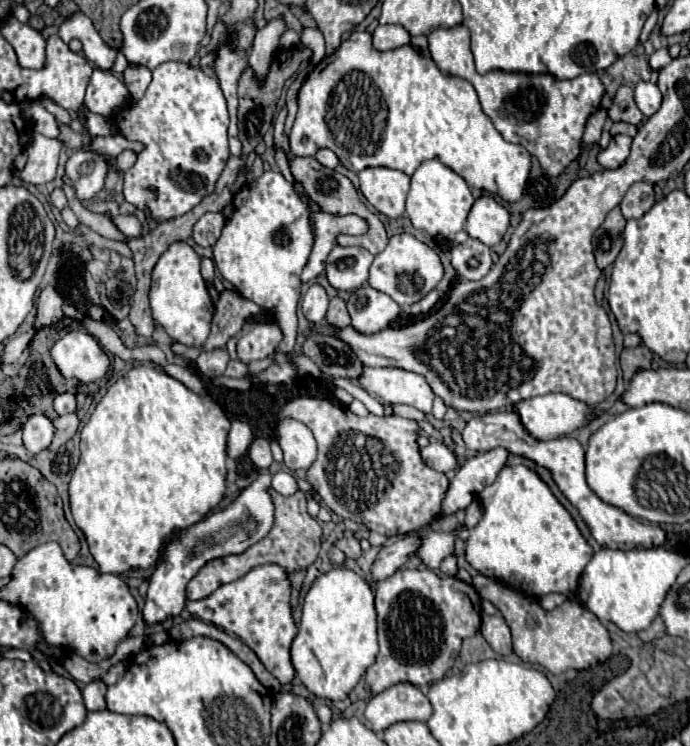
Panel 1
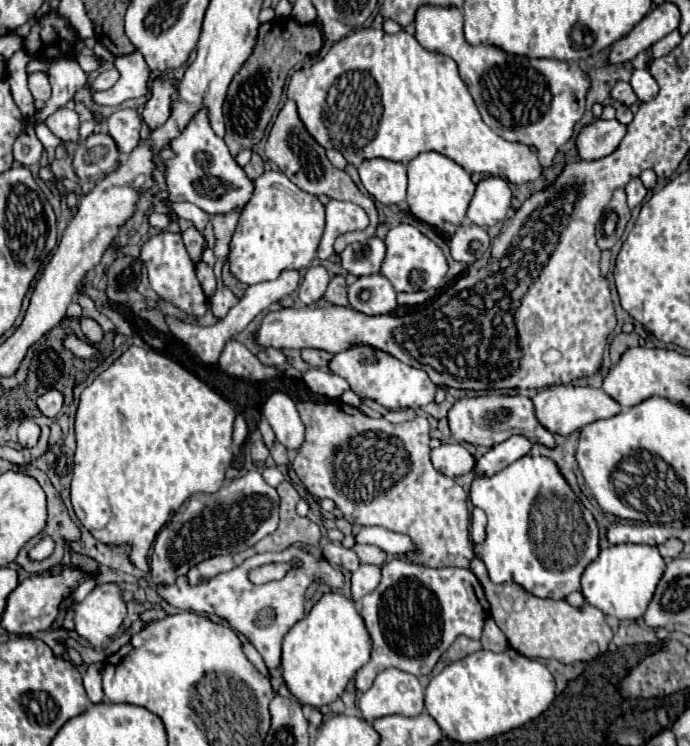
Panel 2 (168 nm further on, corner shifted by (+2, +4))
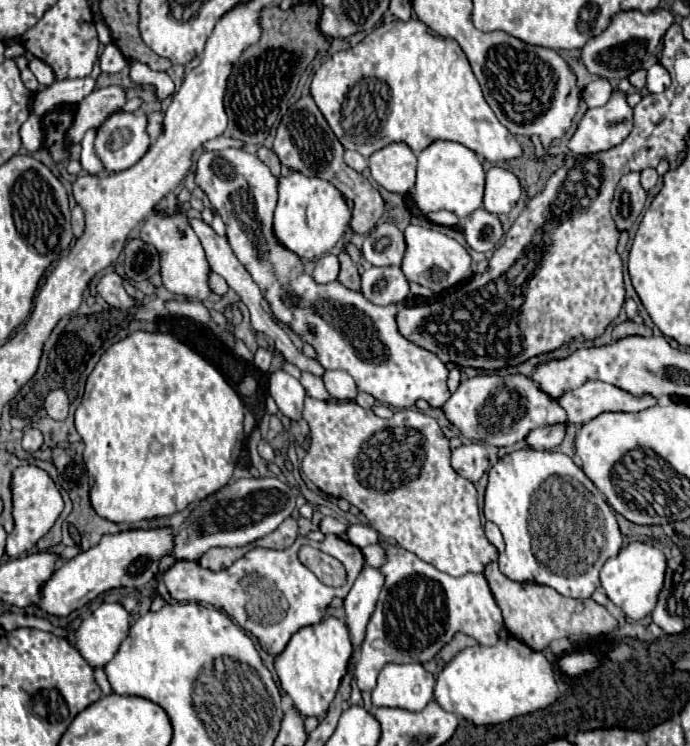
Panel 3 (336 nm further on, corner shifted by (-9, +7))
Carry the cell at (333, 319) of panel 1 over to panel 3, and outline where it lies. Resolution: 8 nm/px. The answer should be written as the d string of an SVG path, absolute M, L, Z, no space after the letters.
M341 253L339 255L341 261L341 273L339 273L339 283L343 283L347 289L351 291L359 291L359 273L355 263L349 259L349 255Z

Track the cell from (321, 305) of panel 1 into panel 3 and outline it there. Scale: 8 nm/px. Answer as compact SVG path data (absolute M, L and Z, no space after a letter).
M327 253L315 263L315 269L313 269L315 283L331 283L337 279L337 275L339 275L339 259L335 255Z

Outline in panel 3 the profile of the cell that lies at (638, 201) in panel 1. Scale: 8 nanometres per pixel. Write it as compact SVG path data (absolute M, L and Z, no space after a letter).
M643 169L641 171L641 187L645 191L651 191L655 187L655 183L657 183L657 171L655 169Z

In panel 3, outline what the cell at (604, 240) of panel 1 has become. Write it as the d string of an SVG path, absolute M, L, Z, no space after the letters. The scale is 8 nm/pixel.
M627 173L617 185L615 199L611 203L611 217L619 231L629 231L645 207L647 193L639 185L639 173Z

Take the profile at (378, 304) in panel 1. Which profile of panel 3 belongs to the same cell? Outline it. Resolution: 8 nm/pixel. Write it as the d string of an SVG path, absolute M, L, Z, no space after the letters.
M371 267L361 275L361 293L375 305L393 305L407 299L409 283L401 267Z

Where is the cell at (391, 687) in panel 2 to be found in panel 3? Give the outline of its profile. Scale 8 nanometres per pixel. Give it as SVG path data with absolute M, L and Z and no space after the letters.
M385 665L371 693L375 707L399 707L407 711L423 711L433 701L435 677L421 665Z

